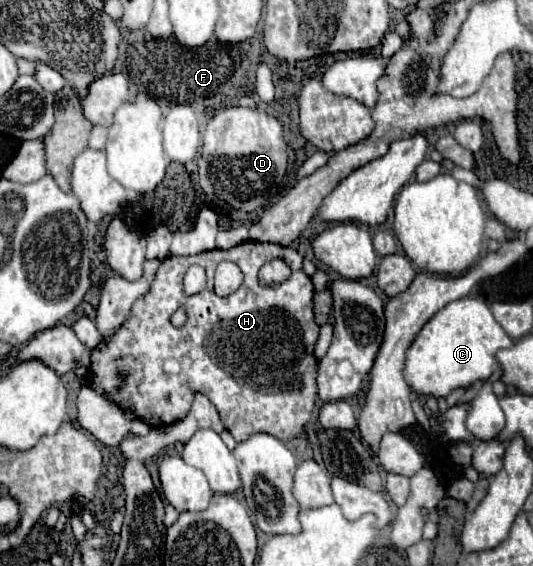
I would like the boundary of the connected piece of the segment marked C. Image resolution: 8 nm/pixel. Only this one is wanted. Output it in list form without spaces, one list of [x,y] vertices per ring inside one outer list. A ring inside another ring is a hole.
[[[460,298],[438,310],[420,330],[406,354],[404,374],[416,394],[448,396],[458,386],[470,386],[476,380],[488,380],[498,370],[496,352],[512,346],[514,340],[494,320],[482,298]]]

